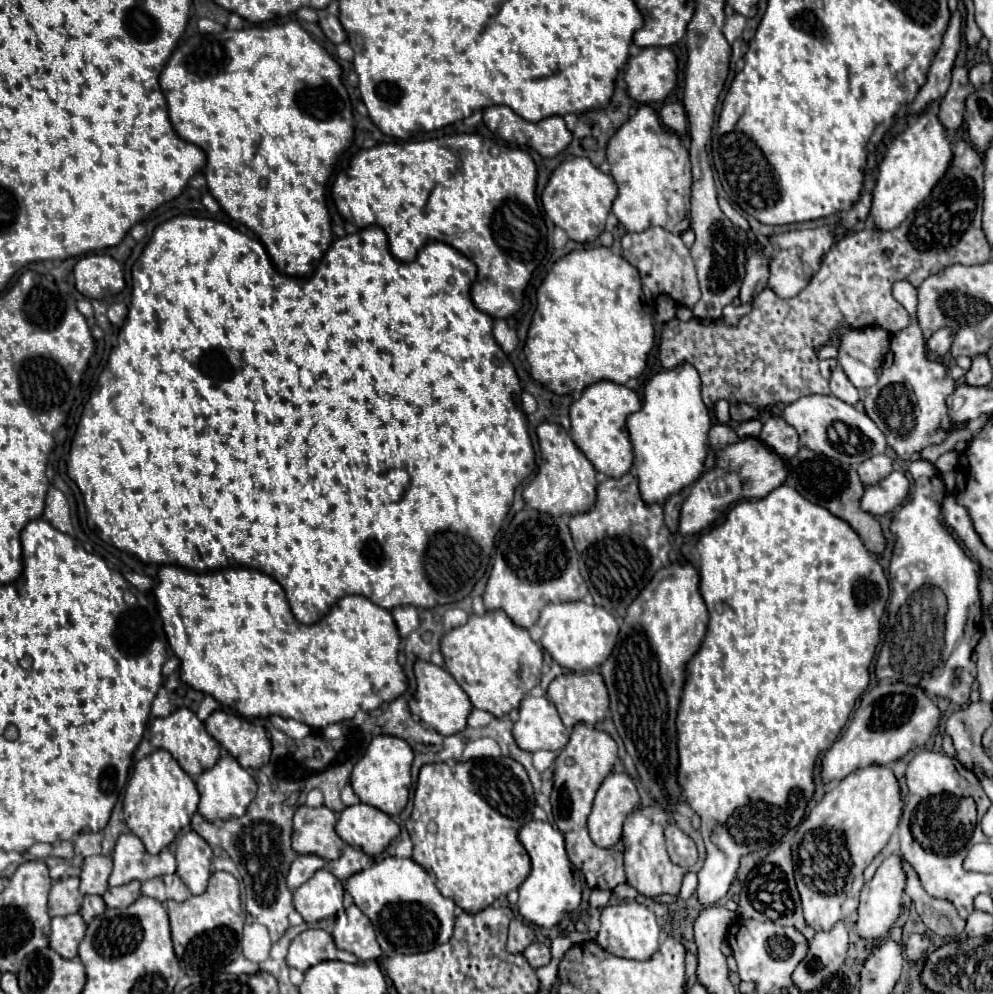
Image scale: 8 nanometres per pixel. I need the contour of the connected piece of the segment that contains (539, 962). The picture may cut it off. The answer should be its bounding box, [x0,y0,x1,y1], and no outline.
[522,942,550,968]

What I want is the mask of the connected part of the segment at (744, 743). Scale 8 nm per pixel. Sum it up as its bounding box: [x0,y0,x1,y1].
[676,484,890,906]

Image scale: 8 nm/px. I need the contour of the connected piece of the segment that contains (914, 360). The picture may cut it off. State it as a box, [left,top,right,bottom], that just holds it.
[864,280,966,460]

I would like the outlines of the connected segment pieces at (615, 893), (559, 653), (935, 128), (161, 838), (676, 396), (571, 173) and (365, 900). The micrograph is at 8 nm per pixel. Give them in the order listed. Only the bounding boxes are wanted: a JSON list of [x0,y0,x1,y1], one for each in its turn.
[[612,884,638,900],[538,600,618,672],[870,112,950,232],[124,750,198,854],[626,362,710,504],[542,158,618,244],[344,856,456,952]]

